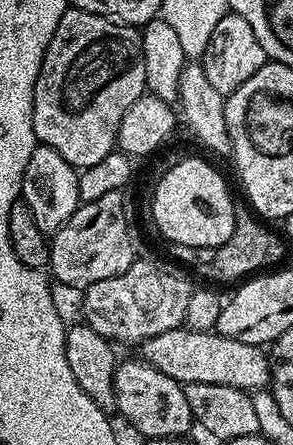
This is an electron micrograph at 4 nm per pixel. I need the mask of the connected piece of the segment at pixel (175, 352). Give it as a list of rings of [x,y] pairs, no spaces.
[[[182,326],[141,341],[139,349],[140,359],[155,366],[155,370],[163,370],[167,378],[175,378],[182,386],[195,382],[215,382],[219,386],[235,386],[253,394],[256,388],[264,384],[266,387],[271,380],[270,357],[266,353],[264,356],[261,353],[264,351],[258,345],[220,336],[215,330],[196,332]]]

